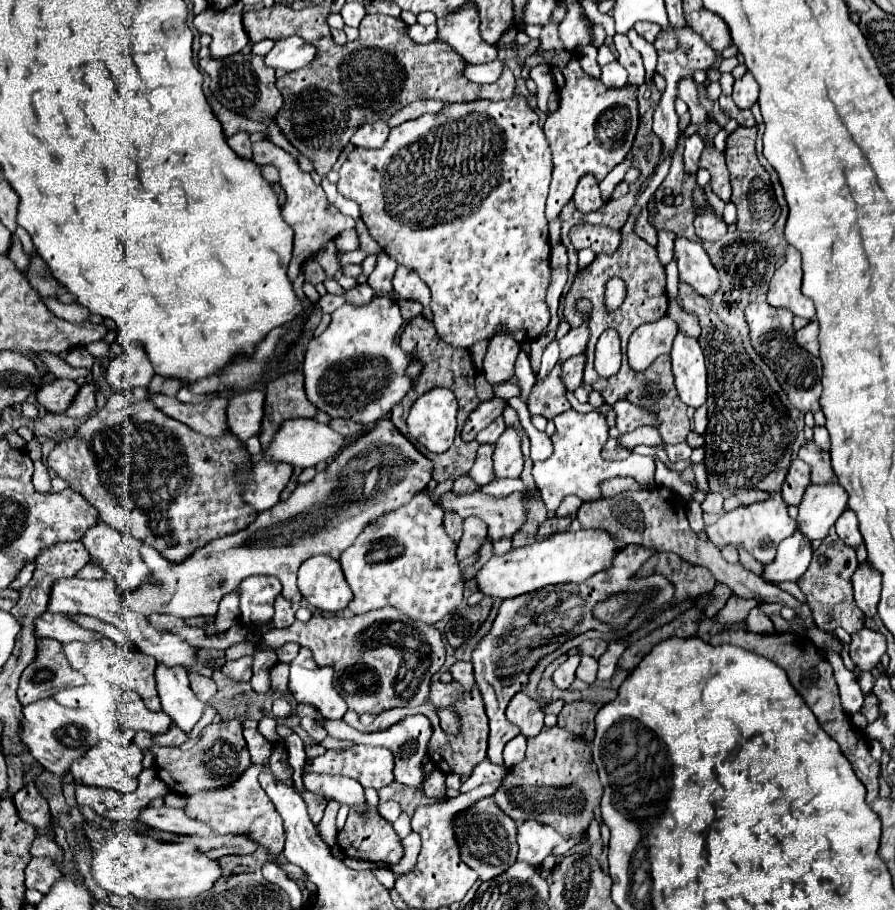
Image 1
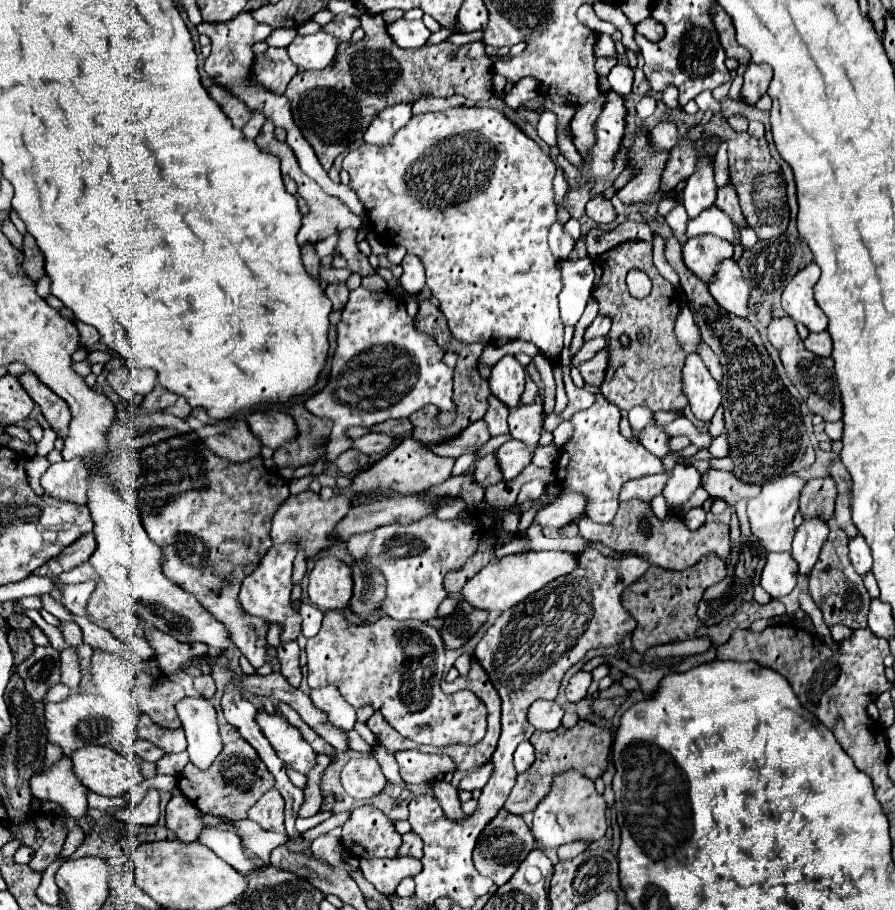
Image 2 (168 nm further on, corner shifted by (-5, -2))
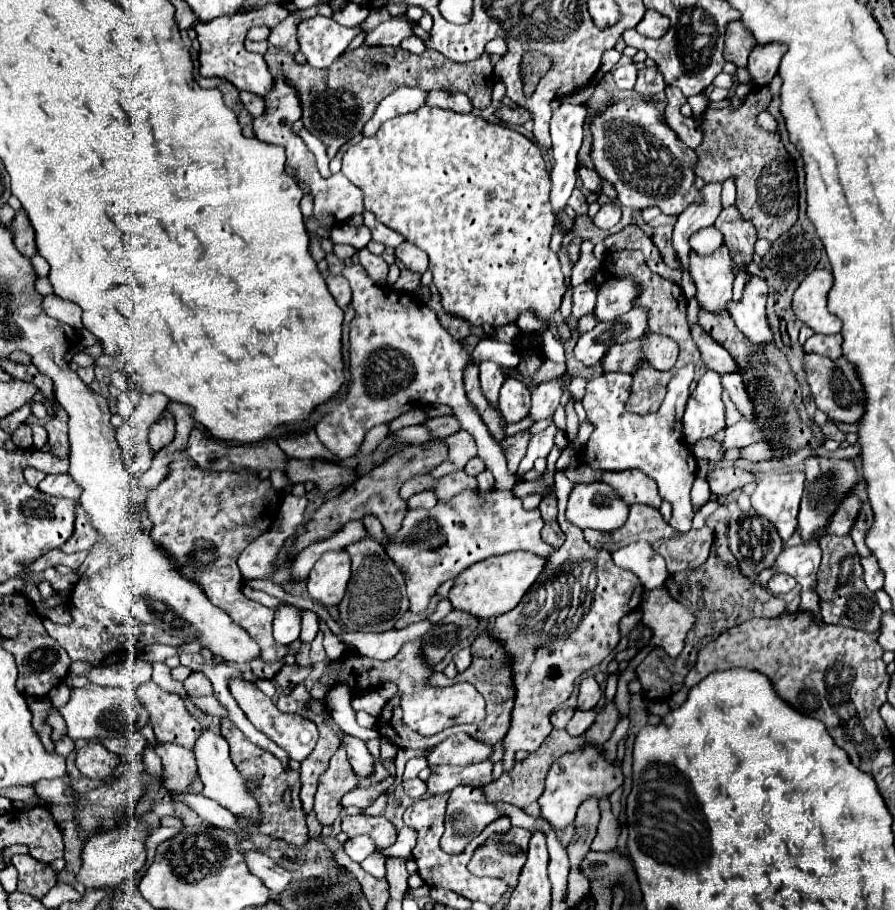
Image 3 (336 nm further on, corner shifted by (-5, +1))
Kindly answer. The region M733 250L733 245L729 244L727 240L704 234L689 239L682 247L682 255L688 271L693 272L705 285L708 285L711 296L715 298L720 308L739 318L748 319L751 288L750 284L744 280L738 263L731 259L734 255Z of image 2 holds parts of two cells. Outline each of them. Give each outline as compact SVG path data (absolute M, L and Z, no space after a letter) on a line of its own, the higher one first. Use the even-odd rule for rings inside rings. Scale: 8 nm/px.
M704 234L689 239L682 247L684 264L708 285L717 279L719 267L734 255L734 247L718 236Z
M728 259L722 263L716 281L709 283L708 288L720 308L739 318L748 319L751 288L744 280L737 262Z

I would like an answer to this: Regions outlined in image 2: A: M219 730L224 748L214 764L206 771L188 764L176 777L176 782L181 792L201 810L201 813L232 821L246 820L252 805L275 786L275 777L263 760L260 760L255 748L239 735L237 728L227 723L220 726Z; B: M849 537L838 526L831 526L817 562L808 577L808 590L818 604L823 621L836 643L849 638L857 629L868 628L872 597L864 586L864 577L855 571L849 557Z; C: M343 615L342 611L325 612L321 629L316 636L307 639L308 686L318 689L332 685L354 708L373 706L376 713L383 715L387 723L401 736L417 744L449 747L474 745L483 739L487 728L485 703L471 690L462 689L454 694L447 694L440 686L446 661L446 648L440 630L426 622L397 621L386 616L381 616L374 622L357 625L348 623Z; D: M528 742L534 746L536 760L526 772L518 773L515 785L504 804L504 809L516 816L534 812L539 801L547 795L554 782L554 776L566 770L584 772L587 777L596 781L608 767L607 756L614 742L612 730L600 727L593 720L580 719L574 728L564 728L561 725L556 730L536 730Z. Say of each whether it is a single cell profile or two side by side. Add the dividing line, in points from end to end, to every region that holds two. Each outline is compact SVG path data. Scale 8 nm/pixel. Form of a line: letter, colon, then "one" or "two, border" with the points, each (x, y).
A: one
B: two, border (828, 627), (834, 623), (843, 623), (854, 630)
C: one
D: one

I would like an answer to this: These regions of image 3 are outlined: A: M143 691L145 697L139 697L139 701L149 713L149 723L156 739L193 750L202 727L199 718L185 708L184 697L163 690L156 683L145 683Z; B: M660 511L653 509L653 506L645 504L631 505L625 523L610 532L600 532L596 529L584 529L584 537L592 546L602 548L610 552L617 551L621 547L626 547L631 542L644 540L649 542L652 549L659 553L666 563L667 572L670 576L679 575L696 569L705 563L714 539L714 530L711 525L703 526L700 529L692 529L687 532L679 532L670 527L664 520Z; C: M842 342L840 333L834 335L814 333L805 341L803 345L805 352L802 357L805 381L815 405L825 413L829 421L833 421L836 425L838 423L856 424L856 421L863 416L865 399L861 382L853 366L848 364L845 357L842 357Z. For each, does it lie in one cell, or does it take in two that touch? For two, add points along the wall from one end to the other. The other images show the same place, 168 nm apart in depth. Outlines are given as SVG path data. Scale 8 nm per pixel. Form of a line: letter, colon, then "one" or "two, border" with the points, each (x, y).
A: one
B: one
C: two, border (805, 352), (814, 352), (831, 358), (841, 356)

